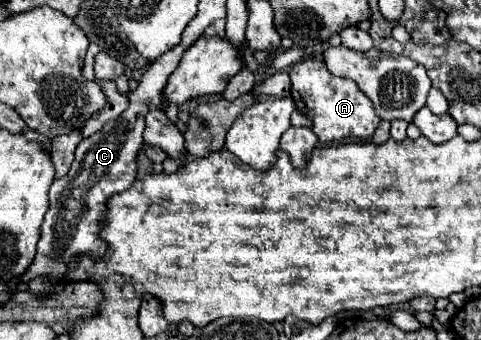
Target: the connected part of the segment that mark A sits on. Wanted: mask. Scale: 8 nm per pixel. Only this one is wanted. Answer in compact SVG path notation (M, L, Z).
M303 60L295 64L289 72L293 88L291 98L295 102L295 108L313 120L313 130L321 144L341 142L349 138L371 138L377 124L381 122L379 116L375 116L375 110L371 108L371 102L363 92L359 92L359 86L351 80L339 80L337 76L331 76L327 72L327 66L323 60Z

